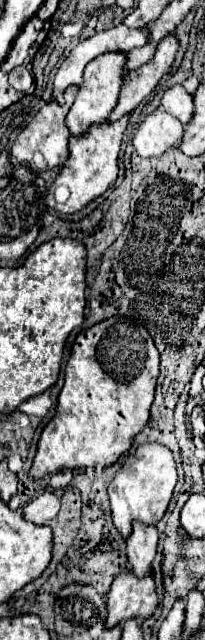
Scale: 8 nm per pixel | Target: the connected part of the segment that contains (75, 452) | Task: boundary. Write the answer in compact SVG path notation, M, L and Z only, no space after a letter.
M109 318L89 330L83 330L75 344L71 358L65 364L65 384L57 398L55 416L43 428L37 454L31 466L33 478L45 478L57 470L87 470L87 468L107 468L123 456L135 436L149 424L149 408L153 404L153 394L159 376L159 352L151 336L127 318Z

